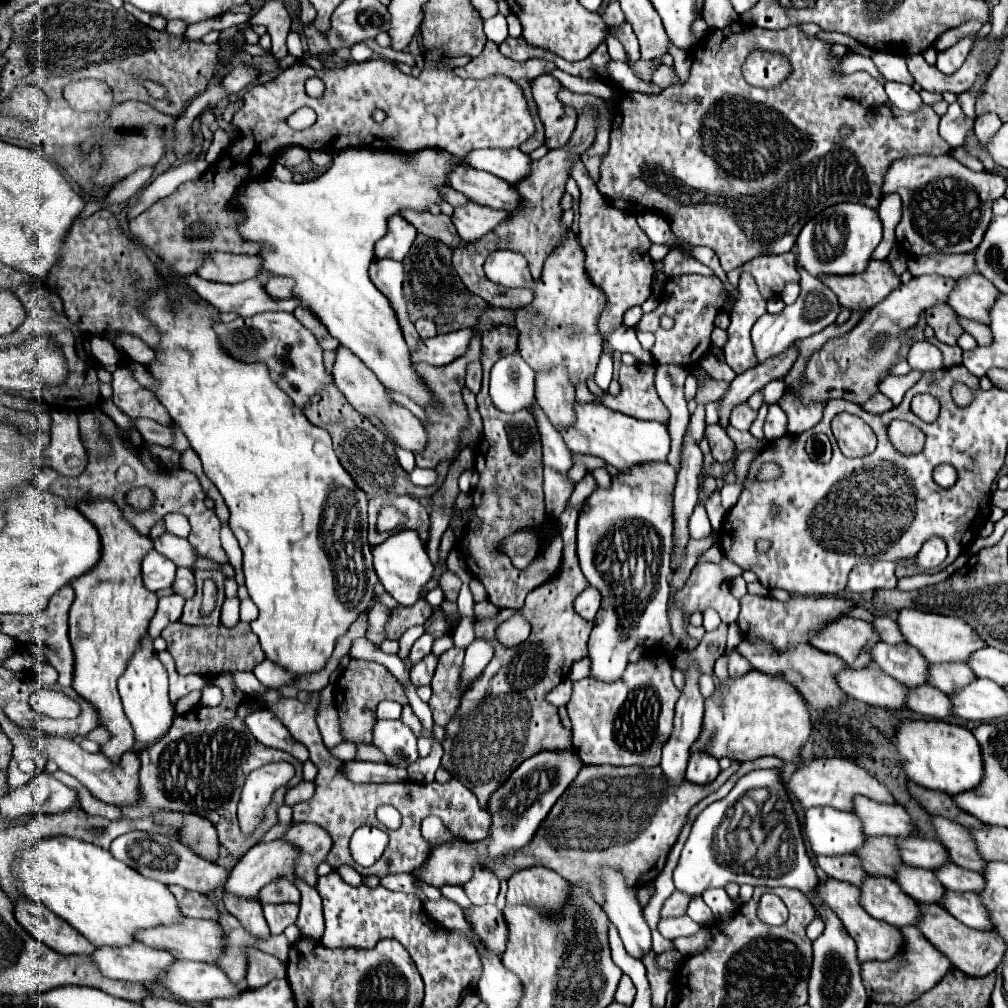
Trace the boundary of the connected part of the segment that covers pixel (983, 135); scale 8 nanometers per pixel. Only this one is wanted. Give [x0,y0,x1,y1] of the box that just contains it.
[975,114,1001,144]

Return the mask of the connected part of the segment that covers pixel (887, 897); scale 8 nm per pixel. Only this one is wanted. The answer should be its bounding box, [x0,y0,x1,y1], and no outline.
[861,876,921,928]

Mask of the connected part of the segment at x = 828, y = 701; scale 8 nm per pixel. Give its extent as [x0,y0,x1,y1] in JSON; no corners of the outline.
[735,640,849,708]

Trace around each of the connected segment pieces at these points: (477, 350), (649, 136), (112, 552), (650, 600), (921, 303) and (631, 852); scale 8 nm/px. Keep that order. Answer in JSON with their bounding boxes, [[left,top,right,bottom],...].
[[415,324,491,468],[597,22,951,374],[69,500,157,764],[577,462,677,682],[799,276,955,404],[513,760,741,906]]

